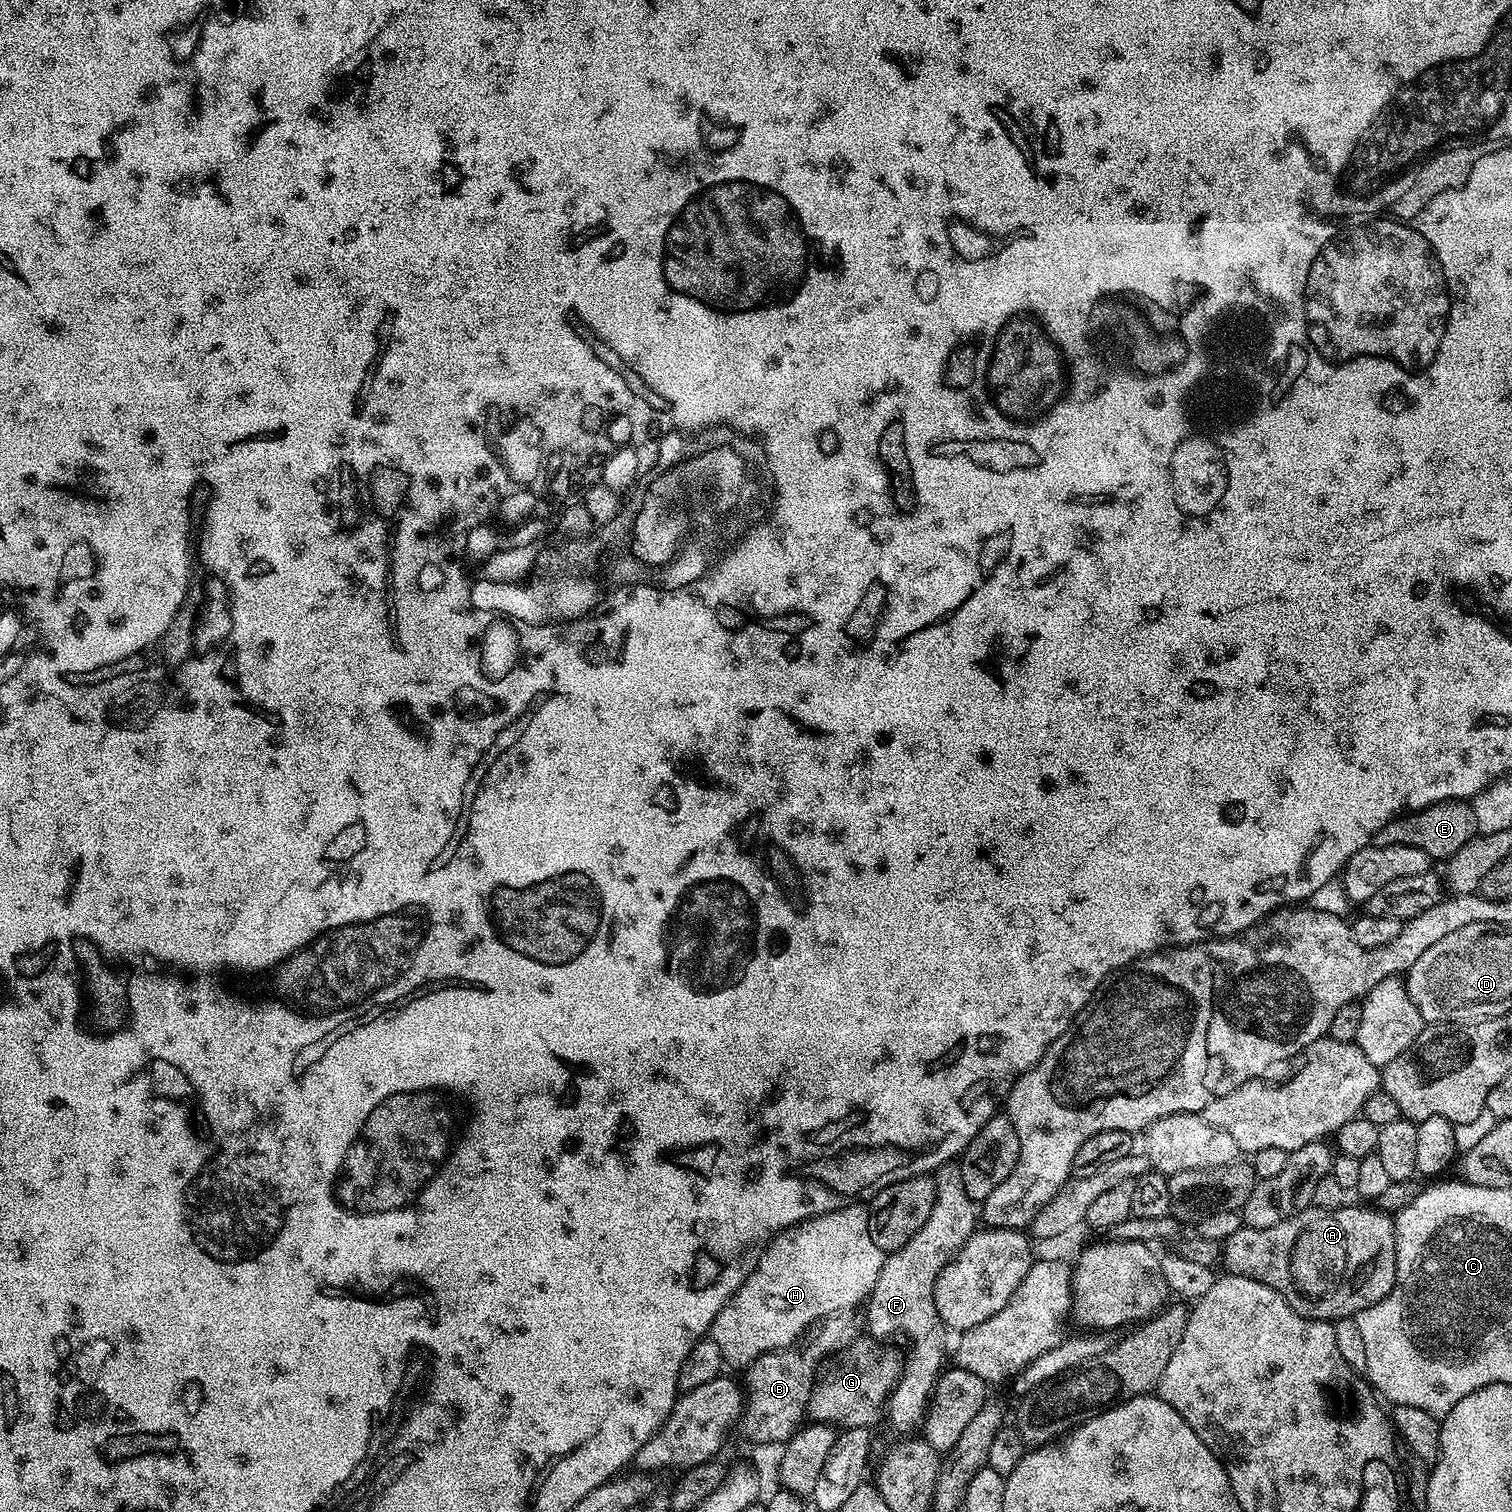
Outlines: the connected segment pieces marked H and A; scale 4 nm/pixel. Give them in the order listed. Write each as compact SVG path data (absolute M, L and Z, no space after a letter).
M863 1203L812 1216L776 1233L768 1241L767 1250L759 1253L750 1278L737 1287L740 1300L729 1300L712 1323L710 1339L718 1342L725 1365L747 1369L762 1354L792 1347L818 1318L834 1314L834 1310L855 1309L856 1304L863 1305L874 1290L874 1282L878 1282L878 1270L882 1270L885 1255L874 1238L870 1238L868 1209Z
M1309 1206L1274 1226L1242 1226L1222 1241L1222 1264L1233 1276L1245 1276L1270 1286L1295 1312L1311 1320L1335 1322L1355 1317L1357 1312L1374 1306L1374 1302L1382 1302L1396 1281L1396 1226L1387 1211L1373 1208Z

